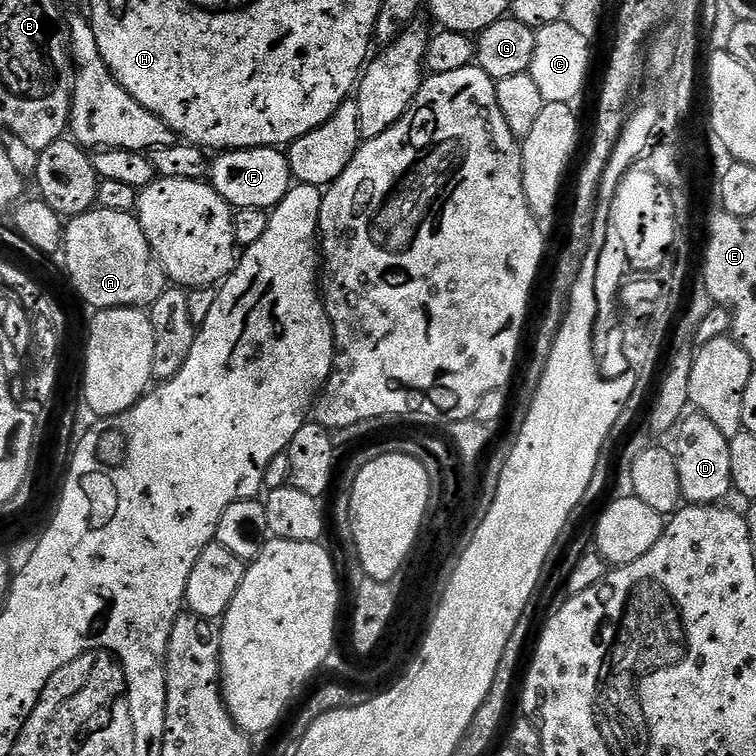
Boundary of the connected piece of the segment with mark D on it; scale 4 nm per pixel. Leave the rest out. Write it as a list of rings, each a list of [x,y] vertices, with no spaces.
[[[699,414],[685,415],[677,423],[674,435],[676,435],[674,455],[683,499],[688,504],[720,504],[723,496],[733,491],[728,445],[730,437],[722,434],[722,430],[718,430],[718,426],[710,422],[710,418]]]

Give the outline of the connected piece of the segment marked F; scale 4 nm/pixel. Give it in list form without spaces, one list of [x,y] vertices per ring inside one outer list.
[[[239,148],[233,152],[221,152],[215,159],[210,164],[212,189],[227,204],[231,204],[233,209],[271,210],[278,202],[282,202],[282,198],[286,198],[286,194],[292,189],[292,171],[288,165],[288,157],[281,149]]]

